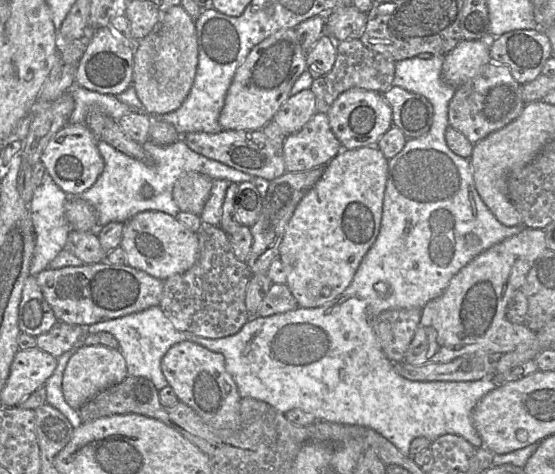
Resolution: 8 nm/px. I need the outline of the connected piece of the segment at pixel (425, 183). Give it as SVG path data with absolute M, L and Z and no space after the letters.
M433 55L427 60L413 57L395 62L392 84L425 97L433 108L432 124L425 135L407 139L403 149L388 160L379 233L352 282L337 298L317 308L296 307L268 317L253 316L236 334L218 339L179 331L160 306L92 324L88 326L88 332L112 334L125 358L128 375L149 379L157 390L168 385L161 369L165 353L179 342L190 341L224 356L225 368L236 383L241 398L263 401L284 414L300 409L312 414L317 421L371 428L405 456L409 455L411 441L417 437L433 441L444 434L455 434L475 448L481 447L482 440L473 425L472 411L483 396L500 384L499 381L490 377L475 381L408 380L399 375L394 363L386 358L372 327L373 319L385 310L422 309L427 302L439 297L451 278L474 257L526 228L523 225L504 226L495 218L475 189L470 159L456 155L446 144L448 106L457 88L441 79L443 60L444 56Z

